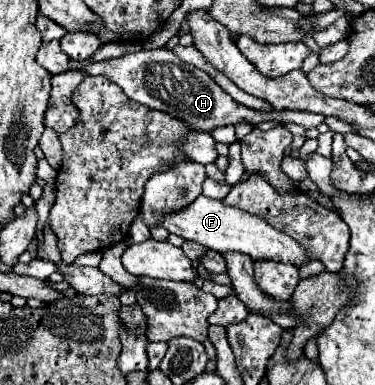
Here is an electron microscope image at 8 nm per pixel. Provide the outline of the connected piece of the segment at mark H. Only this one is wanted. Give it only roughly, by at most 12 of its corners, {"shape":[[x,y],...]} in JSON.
{"shape":[[168,48],[80,64],[196,130],[266,120],[306,130],[312,112],[258,112]]}

